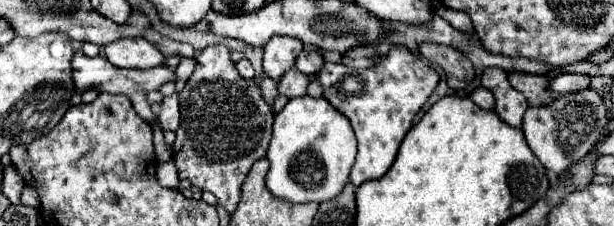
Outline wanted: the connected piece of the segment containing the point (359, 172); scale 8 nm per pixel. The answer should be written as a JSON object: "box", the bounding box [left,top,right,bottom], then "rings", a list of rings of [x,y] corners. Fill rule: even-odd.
{"box":[317,47,439,187],"rings":[[[403,47],[391,49],[391,53],[371,69],[355,71],[347,65],[325,63],[323,71],[317,75],[325,89],[323,97],[337,111],[349,117],[355,129],[359,141],[357,159],[351,169],[351,183],[355,187],[367,179],[379,179],[389,171],[403,137],[413,127],[415,115],[427,103],[439,83],[437,71]]]}

